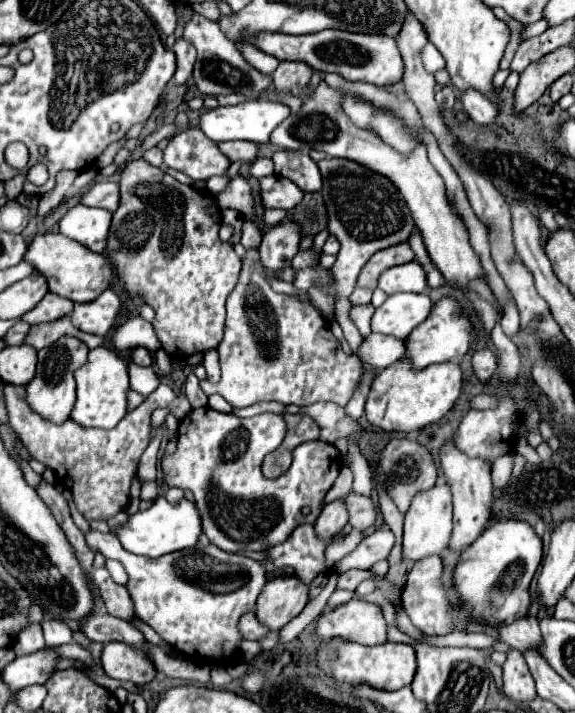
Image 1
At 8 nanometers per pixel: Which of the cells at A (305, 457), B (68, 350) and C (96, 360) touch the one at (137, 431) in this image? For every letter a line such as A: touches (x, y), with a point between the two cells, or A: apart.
A: touches (185, 415)
B: touches (38, 413)
C: touches (97, 427)

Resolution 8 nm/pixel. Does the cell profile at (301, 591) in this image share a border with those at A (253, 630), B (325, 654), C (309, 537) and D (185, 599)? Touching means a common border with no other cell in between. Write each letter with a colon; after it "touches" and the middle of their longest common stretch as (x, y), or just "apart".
A: touches (261, 622)
B: apart
C: touches (300, 579)
D: touches (259, 593)

